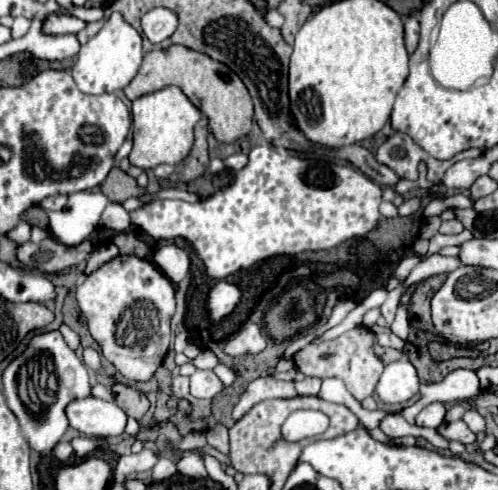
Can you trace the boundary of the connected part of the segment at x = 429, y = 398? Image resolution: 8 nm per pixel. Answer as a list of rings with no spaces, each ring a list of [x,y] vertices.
[[[452,370],[438,384],[421,384],[418,400],[398,414],[410,424],[416,424],[416,416],[427,404],[434,401],[444,404],[450,401],[462,402],[480,393],[480,382],[475,370]]]

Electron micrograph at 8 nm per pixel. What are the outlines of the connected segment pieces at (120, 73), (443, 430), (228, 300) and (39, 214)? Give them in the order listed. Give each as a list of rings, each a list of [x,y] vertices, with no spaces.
[[[124,18],[108,20],[104,24],[104,28],[80,48],[78,60],[72,66],[70,74],[72,74],[74,82],[78,84],[80,92],[108,94],[108,92],[116,92],[116,90],[122,90],[124,86],[128,86],[132,82],[132,78],[136,76],[140,62],[142,62],[140,34],[130,24],[126,24]]]
[[[442,422],[436,432],[446,440],[460,440],[462,444],[472,444],[476,440],[476,434],[472,434],[464,422]]]
[[[218,282],[210,296],[210,318],[224,318],[228,316],[240,300],[240,290],[234,284]]]
[[[28,208],[24,214],[22,214],[22,220],[26,220],[30,226],[40,226],[40,228],[48,228],[48,214],[42,210],[42,208]]]

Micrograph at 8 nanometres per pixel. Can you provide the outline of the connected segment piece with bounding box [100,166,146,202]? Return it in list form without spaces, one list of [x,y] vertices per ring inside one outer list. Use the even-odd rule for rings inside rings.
[[[114,166],[108,174],[108,178],[100,184],[100,190],[108,196],[112,202],[124,202],[130,196],[140,196],[146,190],[136,184],[134,178],[130,178],[126,172],[122,172],[118,166]]]

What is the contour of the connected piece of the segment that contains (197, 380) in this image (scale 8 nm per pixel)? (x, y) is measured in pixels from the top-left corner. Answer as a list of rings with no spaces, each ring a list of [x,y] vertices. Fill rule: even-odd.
[[[196,370],[190,376],[190,394],[194,398],[206,398],[212,400],[216,394],[220,394],[224,384],[212,370]]]

